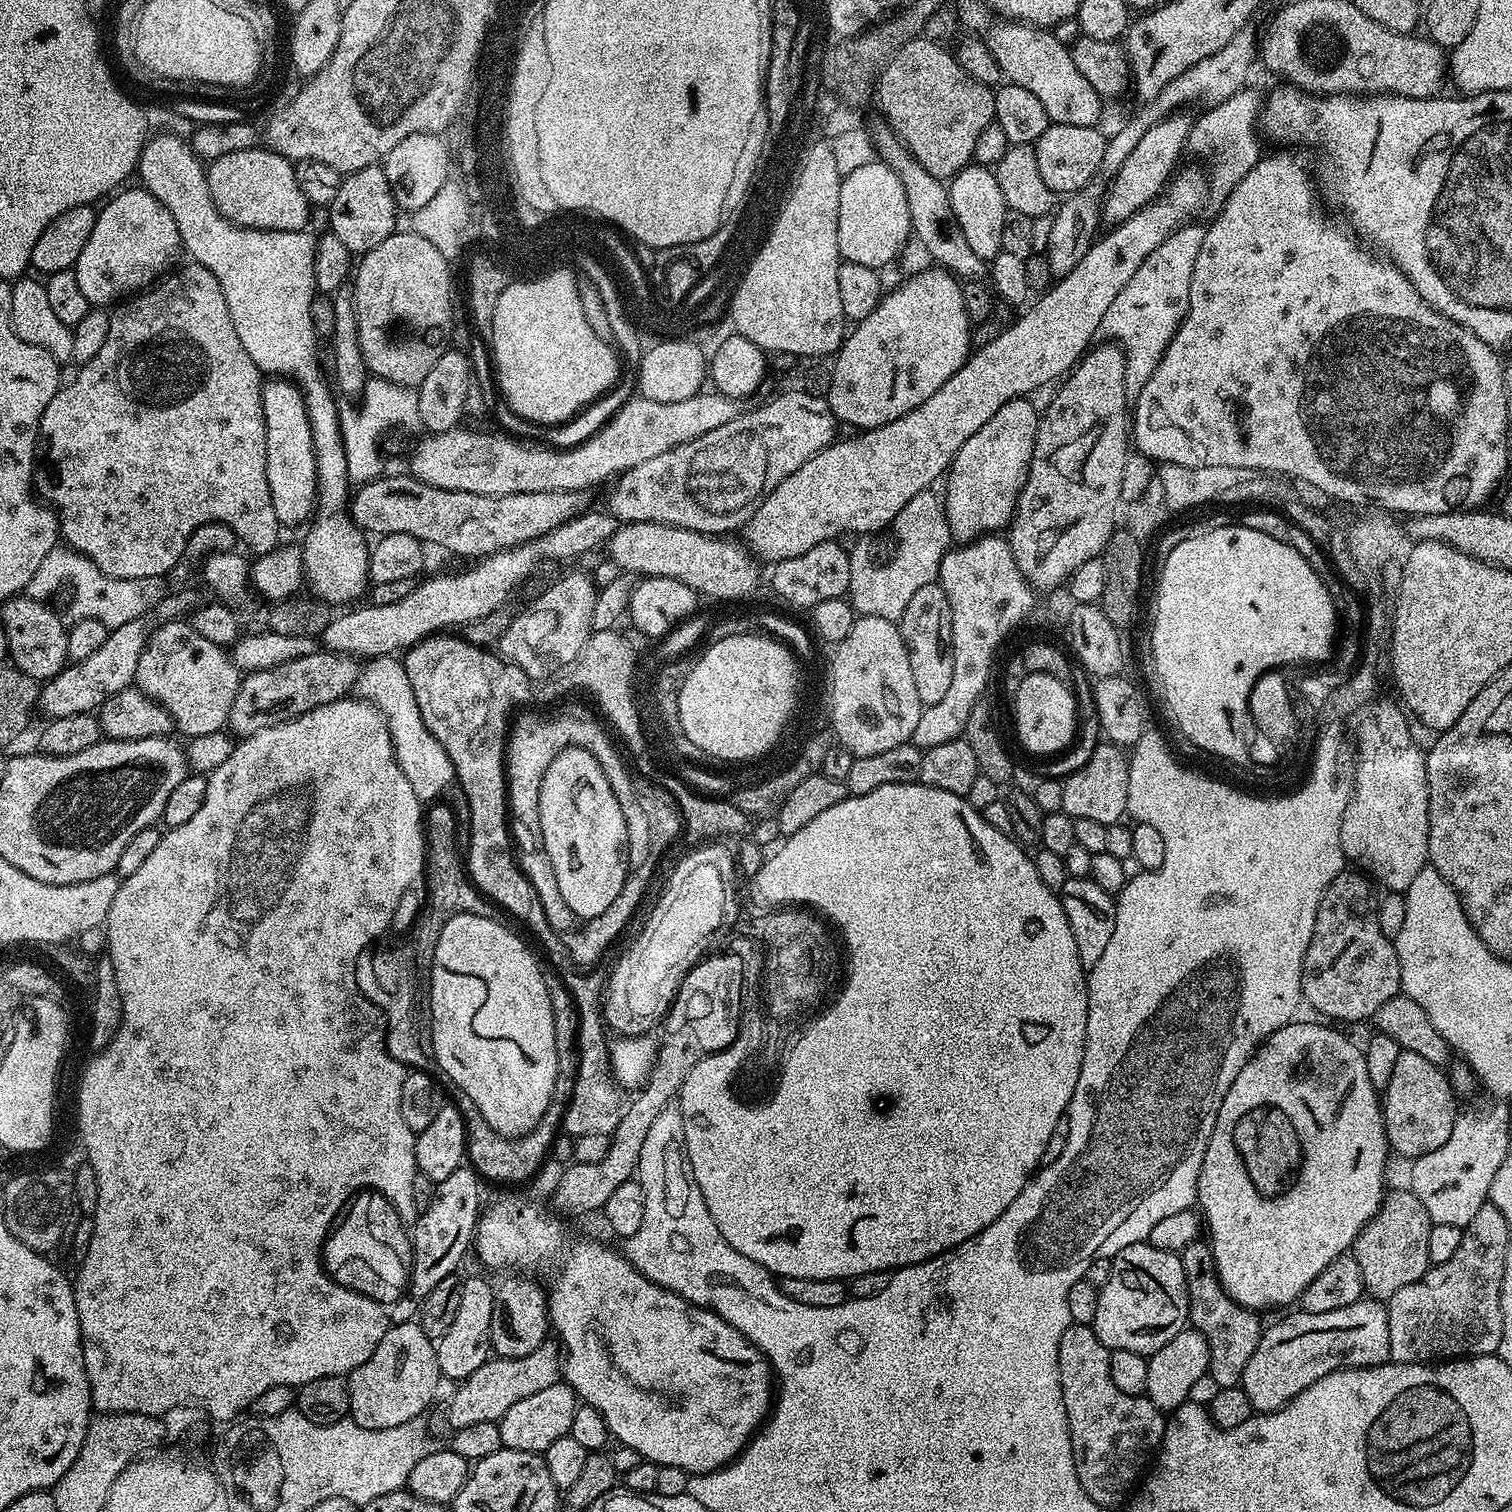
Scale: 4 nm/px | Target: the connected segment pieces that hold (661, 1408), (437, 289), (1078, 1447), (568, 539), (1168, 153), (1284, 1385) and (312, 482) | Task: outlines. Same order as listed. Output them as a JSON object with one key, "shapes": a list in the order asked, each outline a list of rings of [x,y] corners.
{"shapes":[[[[508,1196],[505,1200],[496,1200],[492,1205],[485,1207],[480,1213],[480,1219],[476,1221],[476,1234],[474,1237],[474,1252],[480,1255],[480,1260],[488,1268],[500,1268],[503,1264],[513,1264],[513,1269],[524,1274],[536,1274],[532,1272],[552,1271],[552,1285],[547,1285],[548,1297],[548,1322],[559,1347],[562,1349],[562,1376],[563,1379],[576,1391],[577,1397],[583,1403],[594,1406],[602,1418],[606,1418],[606,1426],[613,1437],[621,1445],[638,1450],[645,1461],[661,1466],[674,1466],[689,1474],[697,1472],[713,1472],[727,1466],[731,1460],[740,1455],[748,1441],[760,1431],[763,1423],[772,1411],[774,1403],[774,1373],[759,1350],[750,1343],[742,1333],[734,1330],[734,1326],[706,1308],[699,1308],[684,1300],[677,1292],[666,1290],[654,1282],[646,1279],[636,1267],[628,1261],[623,1251],[611,1248],[608,1244],[599,1244],[596,1240],[575,1240],[564,1233],[564,1224],[544,1204],[536,1200],[527,1200],[524,1196]]],[[[411,230],[393,232],[390,238],[386,238],[386,242],[380,243],[379,246],[374,246],[374,250],[363,253],[359,257],[358,263],[354,268],[352,289],[354,290],[354,306],[356,307],[356,317],[358,318],[358,342],[362,346],[362,358],[372,376],[382,378],[386,382],[399,386],[401,389],[409,388],[409,390],[412,390],[420,385],[422,378],[426,378],[426,374],[430,374],[430,366],[434,366],[434,362],[438,362],[438,358],[442,358],[442,354],[449,351],[449,336],[454,321],[454,315],[452,315],[452,276],[454,277],[453,269],[450,267],[448,260],[443,257],[442,251],[435,249],[423,234]]],[[[1073,1323],[1066,1330],[1066,1334],[1062,1334],[1058,1346],[1058,1370],[1062,1382],[1062,1398],[1066,1402],[1074,1466],[1082,1482],[1082,1490],[1086,1490],[1086,1494],[1090,1494],[1090,1498],[1094,1498],[1094,1502],[1101,1504],[1105,1510],[1112,1510],[1115,1504],[1123,1505],[1129,1499],[1134,1485],[1157,1455],[1160,1439],[1164,1436],[1165,1413],[1158,1406],[1154,1406],[1154,1402],[1150,1402],[1147,1395],[1122,1394],[1122,1390],[1114,1386],[1114,1378],[1110,1378],[1110,1349],[1087,1324]]],[[[607,510],[592,511],[581,512],[542,538],[477,559],[473,568],[448,572],[445,576],[432,576],[429,580],[421,579],[412,592],[406,594],[406,598],[398,598],[398,602],[390,602],[390,606],[369,603],[368,608],[353,607],[341,611],[344,612],[341,616],[340,613],[333,615],[322,637],[323,647],[329,652],[357,658],[390,656],[413,648],[419,640],[425,640],[441,630],[455,629],[452,628],[455,624],[472,624],[475,620],[486,619],[507,602],[512,590],[543,560],[572,560],[575,556],[584,556],[595,548],[603,549],[607,545],[616,532],[618,521]]],[[[1173,114],[1162,118],[1138,142],[1138,146],[1126,157],[1126,162],[1111,177],[1110,192],[1102,202],[1102,220],[1105,225],[1115,226],[1130,218],[1138,210],[1152,203],[1163,193],[1177,171],[1180,155],[1185,155],[1188,135],[1192,130],[1193,117]]],[[[1371,1298],[1355,1300],[1342,1310],[1322,1314],[1297,1310],[1277,1324],[1263,1329],[1258,1350],[1246,1362],[1240,1384],[1257,1413],[1276,1412],[1285,1408],[1302,1390],[1314,1386],[1318,1378],[1340,1368],[1369,1368],[1390,1360],[1390,1322],[1387,1307]]],[[[272,378],[263,385],[262,414],[266,426],[266,482],[270,486],[270,502],[278,522],[285,528],[307,525],[314,509],[316,497],[316,459],[312,445],[312,431],[304,405],[304,394],[293,381],[287,378]]]]}

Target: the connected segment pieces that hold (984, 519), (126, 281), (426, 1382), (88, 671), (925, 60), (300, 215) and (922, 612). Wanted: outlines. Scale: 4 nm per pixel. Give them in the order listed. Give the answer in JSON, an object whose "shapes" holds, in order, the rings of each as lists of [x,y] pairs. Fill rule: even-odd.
{"shapes":[[[[1017,398],[1006,402],[1006,406],[1002,406],[1002,410],[998,410],[978,434],[970,434],[970,438],[962,442],[962,450],[958,450],[952,459],[942,499],[953,541],[967,542],[977,536],[996,534],[1012,523],[1016,500],[1028,477],[1040,425],[1041,413],[1038,408],[1036,412],[1030,401]]],[[[135,187],[129,192],[117,191],[109,204],[97,211],[94,231],[78,254],[74,271],[89,305],[112,306],[155,285],[177,263],[176,255],[181,255],[178,226],[174,226],[170,210],[143,187]]],[[[419,1323],[392,1324],[388,1333],[378,1342],[378,1350],[362,1362],[346,1377],[348,1381],[348,1393],[350,1394],[350,1406],[348,1416],[358,1426],[366,1430],[390,1430],[394,1426],[408,1424],[412,1420],[423,1417],[428,1403],[436,1396],[436,1387],[442,1384],[442,1377],[436,1361],[435,1343],[420,1329]]],[[[148,616],[134,618],[134,622],[126,622],[126,626],[118,626],[109,631],[106,642],[90,658],[69,663],[54,678],[43,681],[40,690],[39,715],[48,720],[67,718],[70,714],[83,712],[95,713],[114,694],[133,687],[138,670],[138,658],[142,658],[142,650],[146,646],[148,636],[154,624]]],[[[927,38],[910,41],[894,54],[879,75],[874,92],[880,95],[880,108],[888,115],[887,123],[898,133],[901,140],[908,145],[912,156],[930,174],[947,181],[962,171],[967,164],[973,163],[974,145],[978,142],[982,130],[996,119],[994,102],[996,93],[987,84],[976,81],[959,64],[951,51],[935,44]]],[[[257,146],[250,150],[238,150],[238,154],[226,154],[222,158],[211,161],[206,171],[214,206],[218,206],[218,210],[230,223],[241,224],[244,228],[261,228],[279,232],[299,232],[309,227],[310,205],[306,194],[302,194],[302,186],[298,186],[293,161],[278,155],[277,152],[264,146]]],[[[939,583],[922,586],[915,591],[898,621],[898,627],[910,658],[910,671],[914,674],[914,686],[918,689],[921,705],[942,702],[954,679],[952,657],[952,611],[946,594]]]]}

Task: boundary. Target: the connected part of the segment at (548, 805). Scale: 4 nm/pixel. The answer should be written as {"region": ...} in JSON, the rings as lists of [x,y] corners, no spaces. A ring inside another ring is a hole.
{"region":[[[566,747],[553,758],[549,769],[542,778],[538,795],[538,817],[542,822],[542,849],[550,858],[557,878],[558,890],[570,906],[573,917],[581,921],[594,919],[602,914],[610,902],[618,897],[624,880],[630,871],[627,858],[628,835],[626,834],[626,819],[622,816],[622,806],[618,806],[618,798],[614,798],[614,790],[602,772],[594,754],[584,748]]]}

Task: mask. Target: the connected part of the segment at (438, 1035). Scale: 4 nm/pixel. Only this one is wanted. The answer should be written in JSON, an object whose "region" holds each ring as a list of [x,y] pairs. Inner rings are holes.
{"region":[[[458,913],[446,921],[438,934],[437,944],[434,946],[433,962],[430,967],[432,977],[428,980],[429,1005],[427,1004],[427,1007],[430,1009],[432,1025],[434,1064],[437,1064],[449,1076],[447,1079],[451,1083],[457,1084],[466,1094],[470,1094],[474,1106],[478,1106],[478,1114],[482,1114],[482,1118],[486,1118],[486,1122],[493,1130],[511,1138],[525,1136],[551,1106],[552,1095],[556,1093],[558,1054],[556,1053],[556,1035],[554,1034],[554,1014],[550,1010],[550,994],[546,990],[546,982],[544,981],[545,969],[540,969],[535,954],[506,925],[500,923],[499,919],[491,920],[490,918],[482,918],[478,914],[468,913]]]}

